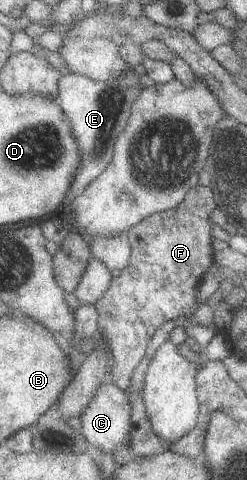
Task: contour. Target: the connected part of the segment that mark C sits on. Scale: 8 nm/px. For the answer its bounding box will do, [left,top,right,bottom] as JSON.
[78,380,130,452]

